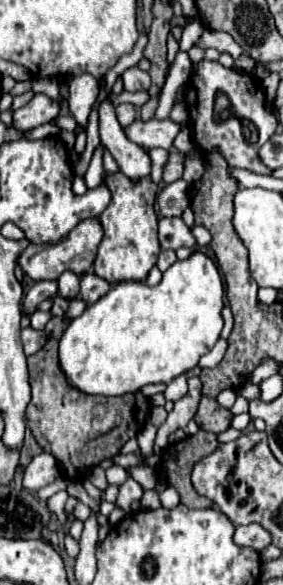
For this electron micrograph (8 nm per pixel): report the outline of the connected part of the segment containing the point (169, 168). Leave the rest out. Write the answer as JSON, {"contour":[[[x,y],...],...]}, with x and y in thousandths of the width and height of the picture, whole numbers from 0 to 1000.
{"contour":[[[601,262],[594,282],[580,285],[572,309],[580,313],[608,313],[608,309],[622,309],[622,306],[643,303],[643,292],[650,292],[650,285],[643,285],[643,265],[636,262]]]}

